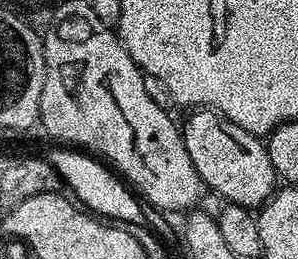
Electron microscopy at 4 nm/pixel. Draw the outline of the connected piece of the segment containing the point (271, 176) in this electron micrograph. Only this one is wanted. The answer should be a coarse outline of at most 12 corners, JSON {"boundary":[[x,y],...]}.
{"boundary":[[219,110],[182,133],[209,191],[259,208],[278,179],[267,145]]}

